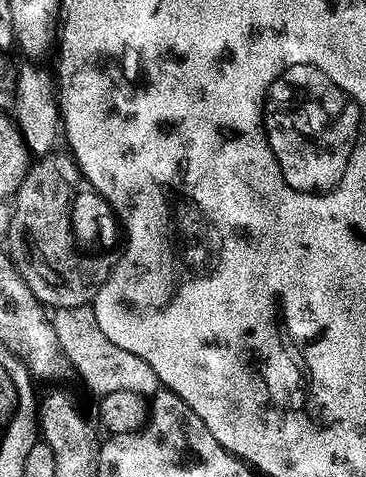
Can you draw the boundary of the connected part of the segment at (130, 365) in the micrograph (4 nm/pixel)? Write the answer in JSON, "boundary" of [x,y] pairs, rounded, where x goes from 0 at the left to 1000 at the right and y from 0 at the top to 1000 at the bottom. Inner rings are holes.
{"boundary":[[[246,637],[216,644],[148,650],[139,671],[148,681],[164,727],[205,782],[216,782],[230,803],[268,830],[287,830],[303,820],[369,820],[415,828],[440,811],[423,778],[391,753],[336,736],[292,709],[270,688],[270,673]]]}

